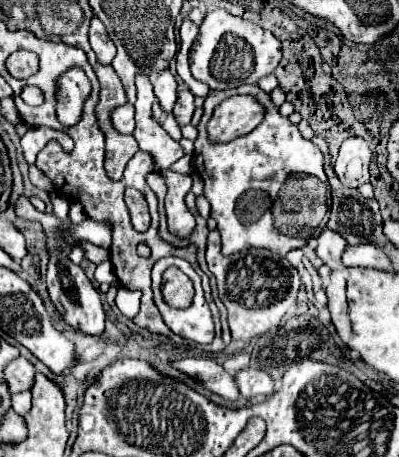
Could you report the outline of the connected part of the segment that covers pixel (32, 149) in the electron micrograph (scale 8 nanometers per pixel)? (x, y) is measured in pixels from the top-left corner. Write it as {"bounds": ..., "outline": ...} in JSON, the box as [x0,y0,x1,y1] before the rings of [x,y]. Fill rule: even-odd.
{"bounds":[21,126,57,164],"outline":[[[39,126],[39,128],[29,128],[27,134],[21,138],[21,146],[23,146],[23,154],[25,154],[25,160],[29,164],[35,162],[39,150],[49,142],[57,138],[57,132],[51,130],[51,128],[45,128],[45,126]]]}

